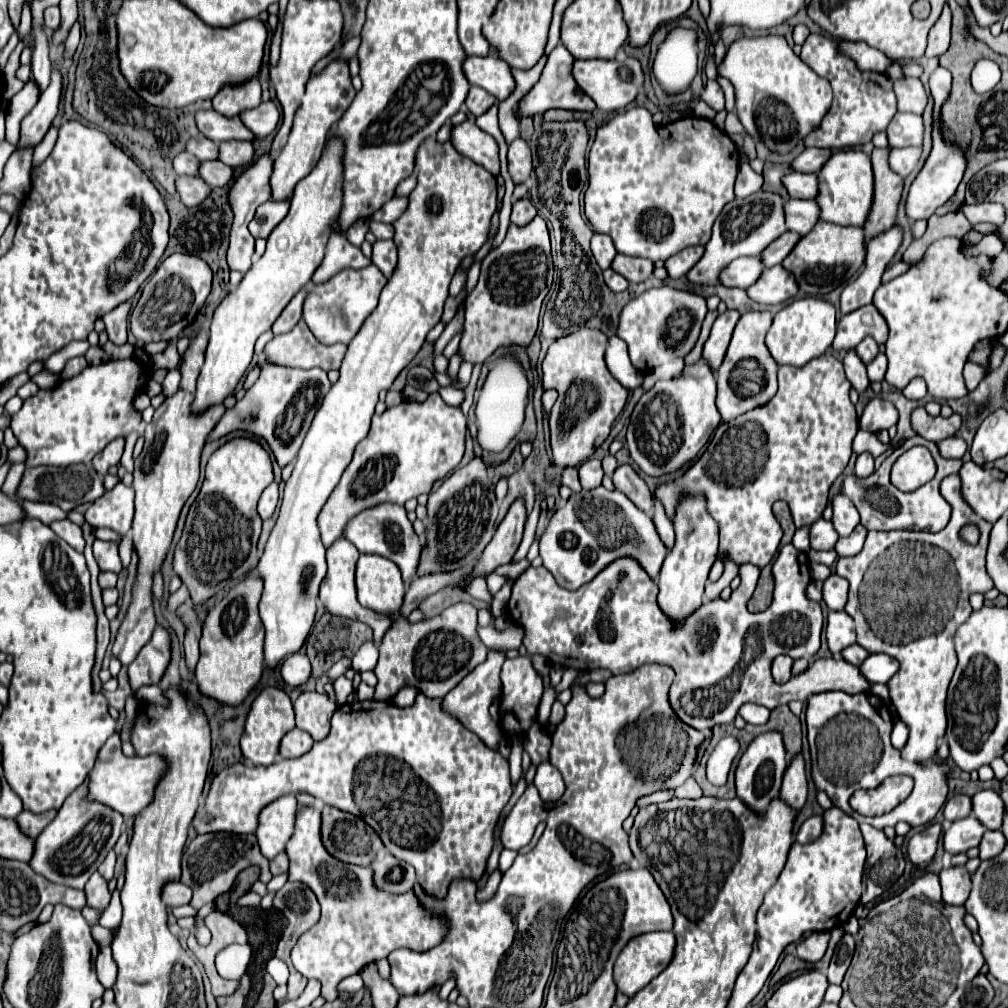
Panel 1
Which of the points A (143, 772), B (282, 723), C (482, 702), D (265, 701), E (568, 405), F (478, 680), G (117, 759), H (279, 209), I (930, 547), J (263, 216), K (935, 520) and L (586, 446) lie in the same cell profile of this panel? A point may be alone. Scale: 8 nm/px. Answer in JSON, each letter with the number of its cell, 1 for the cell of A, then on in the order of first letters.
{"A":1,"B":2,"C":3,"D":2,"E":4,"F":3,"G":1,"H":5,"I":6,"J":5,"K":7,"L":4}

